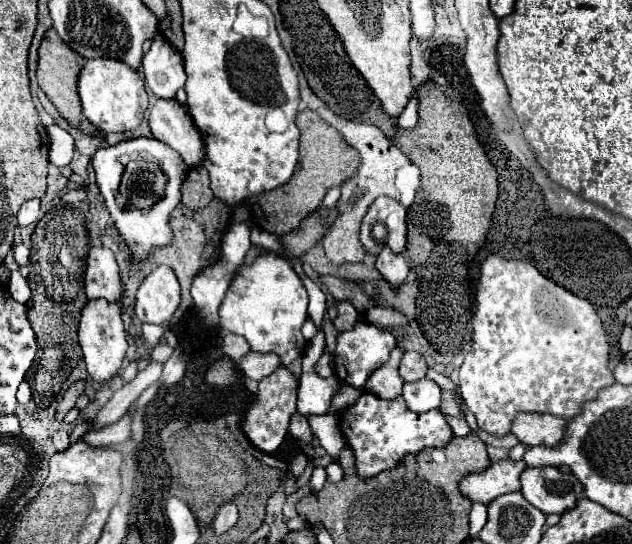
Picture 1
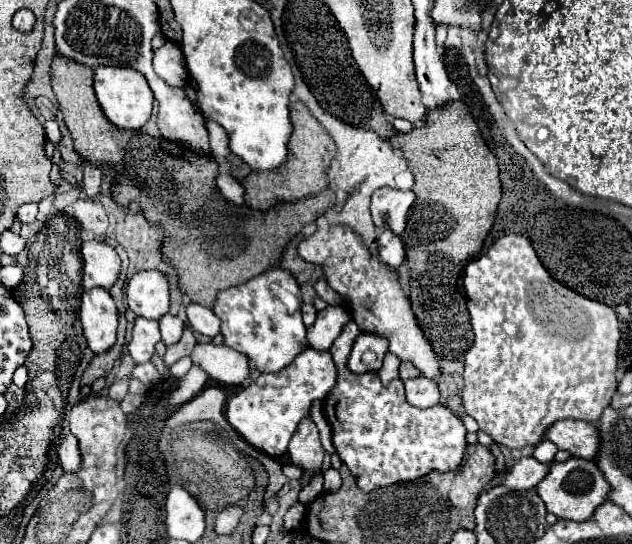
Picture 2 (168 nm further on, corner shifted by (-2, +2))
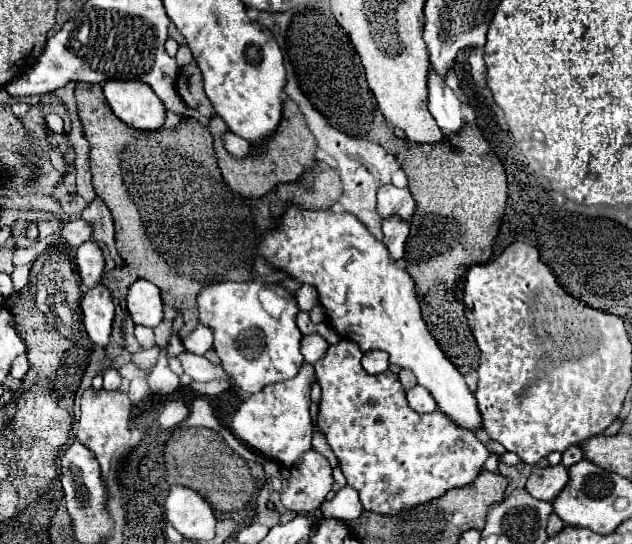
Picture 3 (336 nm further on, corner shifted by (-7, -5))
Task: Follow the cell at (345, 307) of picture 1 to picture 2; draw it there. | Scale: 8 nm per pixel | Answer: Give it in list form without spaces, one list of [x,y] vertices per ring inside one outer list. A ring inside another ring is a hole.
[[[349,321],[331,345],[329,351],[337,365],[339,379],[323,401],[325,417],[333,431],[333,445],[355,477],[357,487],[369,493],[399,481],[413,481],[431,471],[457,469],[465,453],[467,431],[445,405],[417,409],[407,403],[401,381],[391,381],[385,387],[377,373],[353,375],[345,369],[345,361],[359,333],[359,325]]]

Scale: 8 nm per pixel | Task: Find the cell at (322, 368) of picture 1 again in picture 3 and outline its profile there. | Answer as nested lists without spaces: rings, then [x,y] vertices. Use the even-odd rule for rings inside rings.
[[[304,364],[294,378],[268,384],[258,394],[252,394],[234,414],[232,430],[238,434],[242,442],[252,446],[254,450],[276,460],[282,468],[290,468],[294,460],[298,460],[304,452],[312,450],[312,420],[310,420],[312,380],[314,380],[314,366]]]

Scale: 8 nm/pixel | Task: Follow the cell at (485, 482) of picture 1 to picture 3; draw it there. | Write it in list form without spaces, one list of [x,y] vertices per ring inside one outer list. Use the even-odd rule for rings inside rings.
[[[562,464],[546,466],[546,468],[534,466],[526,482],[526,490],[530,496],[538,500],[552,502],[558,496],[558,492],[562,492],[566,482],[568,482],[568,468],[564,468]]]

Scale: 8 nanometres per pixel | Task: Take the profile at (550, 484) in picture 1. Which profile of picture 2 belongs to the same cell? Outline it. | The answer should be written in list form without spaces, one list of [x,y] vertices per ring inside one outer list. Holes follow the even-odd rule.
[[[571,457],[565,463],[553,461],[549,465],[549,473],[535,489],[549,513],[555,513],[559,519],[571,519],[571,521],[587,521],[593,515],[595,507],[607,501],[609,493],[609,485],[603,479],[601,471],[595,467],[595,463],[577,457]]]

